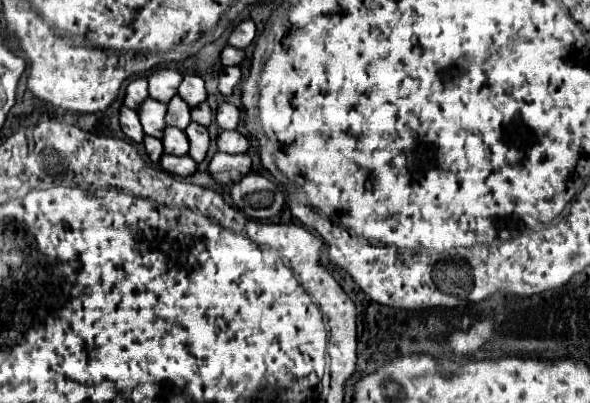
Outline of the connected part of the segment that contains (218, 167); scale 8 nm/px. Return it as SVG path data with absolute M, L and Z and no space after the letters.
M217 152L209 162L209 174L221 184L235 184L251 170L251 158L247 154L223 154Z

